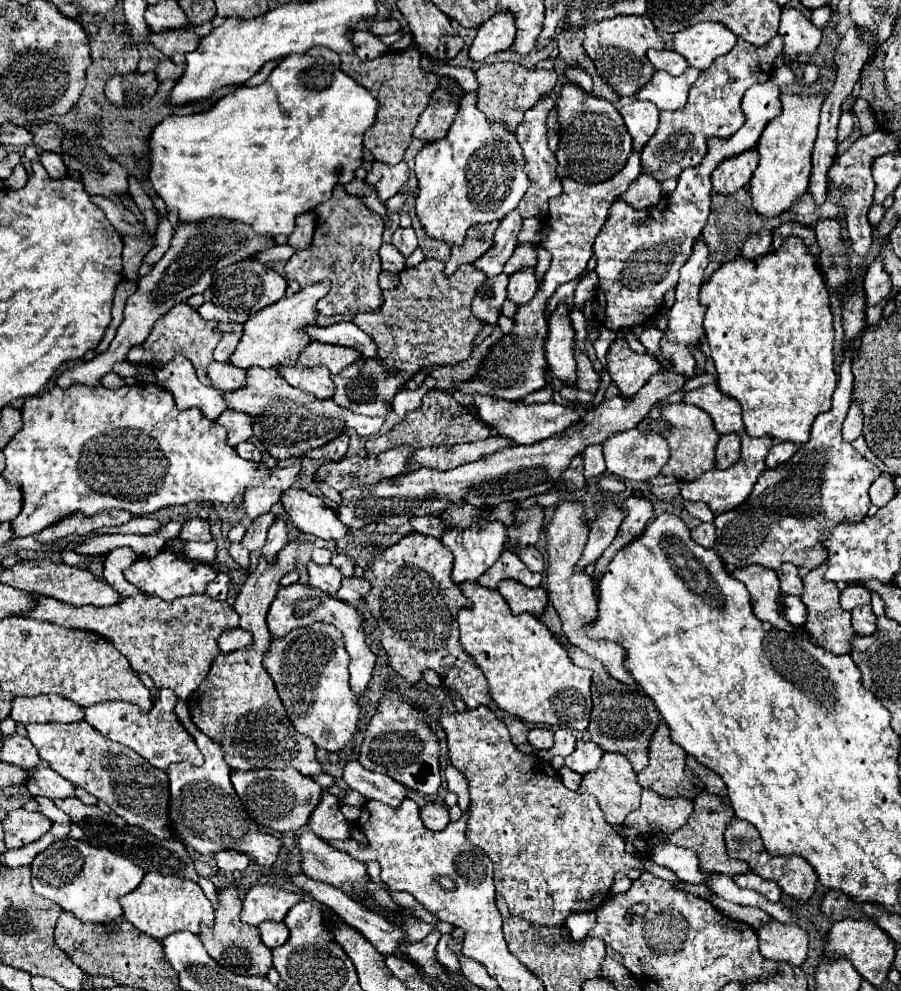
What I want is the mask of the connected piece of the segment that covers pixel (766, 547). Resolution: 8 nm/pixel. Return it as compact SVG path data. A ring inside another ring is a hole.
M857 336L843 352L839 366L839 384L833 394L833 408L813 422L811 438L799 446L791 460L777 468L765 468L755 484L755 490L735 510L715 516L717 540L715 552L725 564L745 568L759 564L777 570L781 564L791 562L799 568L813 570L825 560L827 548L823 540L841 522L861 522L865 518L869 502L869 486L881 476L881 470L865 460L849 442L843 440L841 428L849 412L853 372L851 362L855 350L861 348L861 336Z

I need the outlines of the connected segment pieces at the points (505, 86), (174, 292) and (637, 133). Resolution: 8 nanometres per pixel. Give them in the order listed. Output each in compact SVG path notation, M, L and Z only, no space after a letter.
M495 62L481 66L475 72L481 88L477 90L477 108L491 120L491 122L505 122L509 130L515 130L521 124L525 110L529 110L541 96L551 94L557 84L555 70L527 70L515 62Z
M211 218L209 222L197 222L193 226L181 226L173 230L171 248L165 252L165 256L155 264L155 268L139 278L137 290L133 296L127 298L125 306L125 320L117 328L117 336L109 344L109 348L101 354L97 354L89 362L79 362L73 370L65 370L61 378L57 380L59 388L69 388L73 384L85 384L85 386L99 386L101 378L109 372L113 372L115 364L127 362L127 352L145 342L151 334L153 324L165 316L173 306L179 302L185 302L191 294L201 294L211 286L211 278L217 270L245 260L251 254L273 246L273 238L257 238L249 226L243 226L239 222L225 222Z
M629 100L621 106L621 116L633 138L633 152L641 152L659 124L659 110L653 102Z

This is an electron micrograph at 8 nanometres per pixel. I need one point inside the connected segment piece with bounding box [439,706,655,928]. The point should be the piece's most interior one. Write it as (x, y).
(554, 854)

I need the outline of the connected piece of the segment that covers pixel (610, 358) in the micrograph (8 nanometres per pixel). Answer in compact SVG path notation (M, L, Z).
M617 332L617 338L609 346L607 352L607 370L611 374L611 380L619 386L621 396L633 396L637 390L659 372L663 364L651 356L651 354L637 354L631 350L627 338L623 332Z

